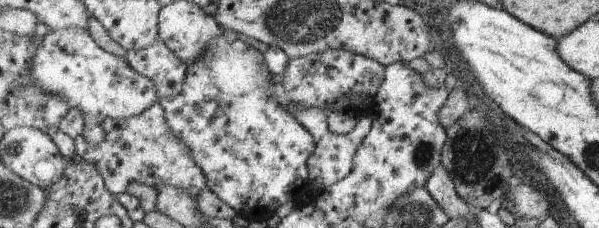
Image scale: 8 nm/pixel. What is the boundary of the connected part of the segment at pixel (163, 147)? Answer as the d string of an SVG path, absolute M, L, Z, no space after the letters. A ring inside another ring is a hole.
M159 102L137 117L129 119L106 117L104 120L101 119L101 123L108 129L107 139L97 147L89 145L89 141L85 139L87 123L81 109L70 109L59 127L63 133L76 139L77 158L92 163L93 167L100 171L108 190L113 194L125 193L128 191L129 183L133 181L157 189L165 185L175 185L189 191L195 198L208 187L205 172L201 171L196 159L193 159L187 143L177 139L172 127L169 127L164 107L161 107Z

